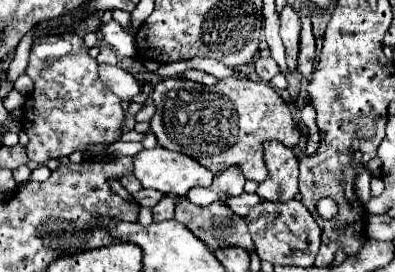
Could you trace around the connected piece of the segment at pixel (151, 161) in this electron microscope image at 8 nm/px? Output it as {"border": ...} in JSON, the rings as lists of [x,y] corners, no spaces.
{"border":[[[156,145],[154,149],[142,149],[138,155],[134,155],[134,177],[146,189],[156,189],[164,195],[176,193],[176,195],[182,195],[182,197],[192,187],[208,187],[214,179],[214,175],[206,167],[202,167],[198,161],[194,161],[194,159],[182,155],[182,153],[162,149],[160,145]]]}

